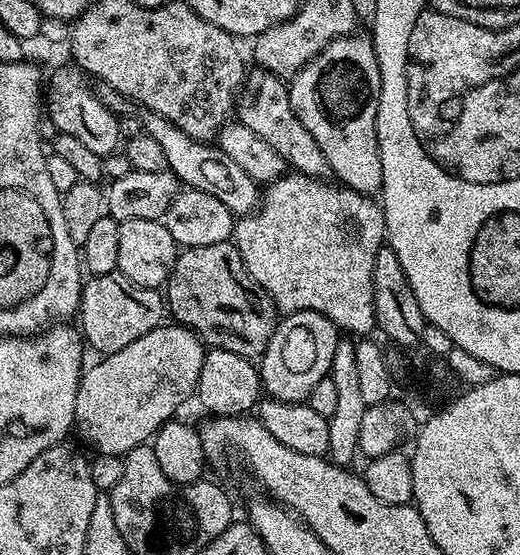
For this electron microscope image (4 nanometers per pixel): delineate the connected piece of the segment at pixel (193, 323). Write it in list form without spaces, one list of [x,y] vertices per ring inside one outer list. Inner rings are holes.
[[[236,243],[187,247],[178,254],[163,291],[167,311],[178,324],[194,332],[206,348],[230,350],[256,360],[267,349],[279,322],[273,298],[247,273]]]

